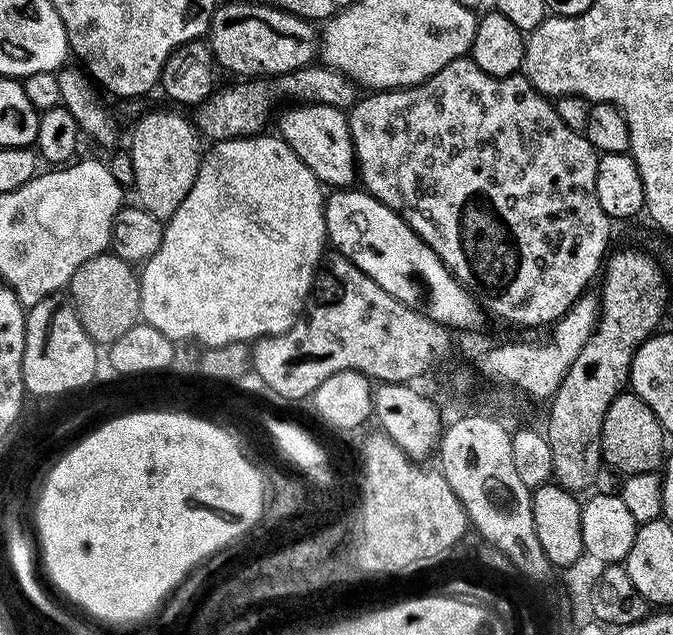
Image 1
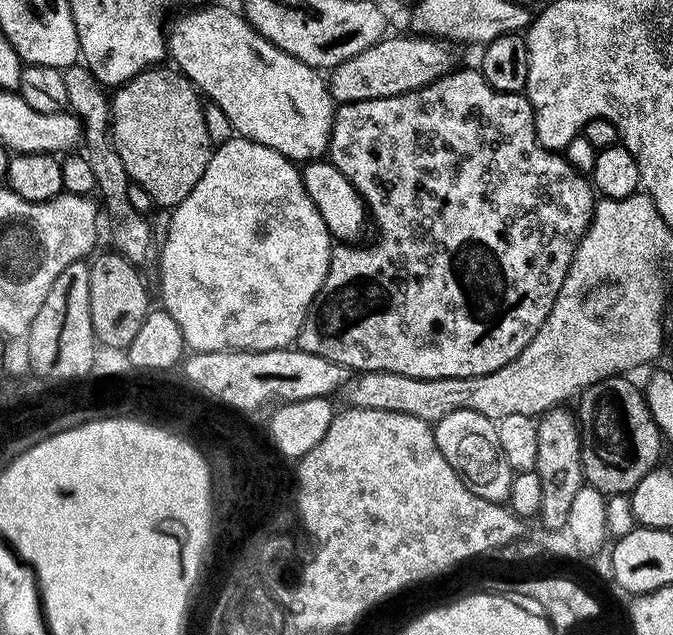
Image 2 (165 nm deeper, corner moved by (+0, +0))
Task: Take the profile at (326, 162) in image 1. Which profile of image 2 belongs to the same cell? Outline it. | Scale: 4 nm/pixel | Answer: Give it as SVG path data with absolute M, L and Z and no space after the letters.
M208 6L188 12L176 19L173 26L171 23L166 44L169 57L175 60L175 67L211 103L221 108L230 120L235 135L270 146L270 150L278 150L278 154L293 162L318 160L327 153L336 103L325 77L317 69L306 66L262 38L241 13L224 6Z

